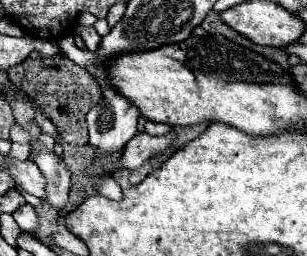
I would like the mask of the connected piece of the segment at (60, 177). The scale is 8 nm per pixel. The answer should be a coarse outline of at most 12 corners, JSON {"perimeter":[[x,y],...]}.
{"perimeter":[[40,149],[32,161],[48,181],[48,201],[68,201],[70,171],[54,151]]}

